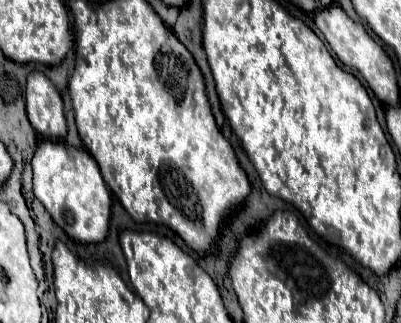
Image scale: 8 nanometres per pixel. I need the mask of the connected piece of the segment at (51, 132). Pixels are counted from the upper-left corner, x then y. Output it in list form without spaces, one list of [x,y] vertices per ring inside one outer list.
[[[32,72],[26,84],[26,112],[36,132],[44,138],[64,140],[66,118],[58,90],[42,72]]]

